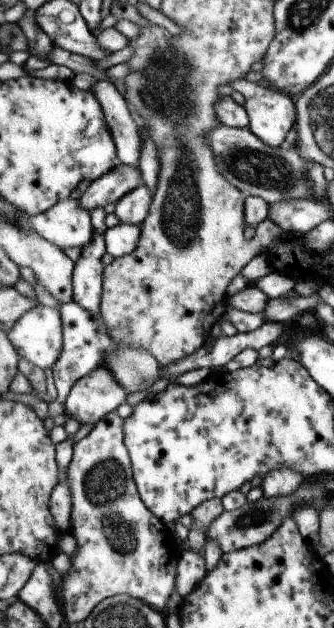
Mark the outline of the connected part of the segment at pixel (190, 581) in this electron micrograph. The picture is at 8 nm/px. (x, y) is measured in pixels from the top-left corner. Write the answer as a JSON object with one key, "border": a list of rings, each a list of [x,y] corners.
{"border":[[[183,550],[182,559],[177,572],[177,592],[185,598],[207,576],[207,563],[203,554],[189,550]]]}

